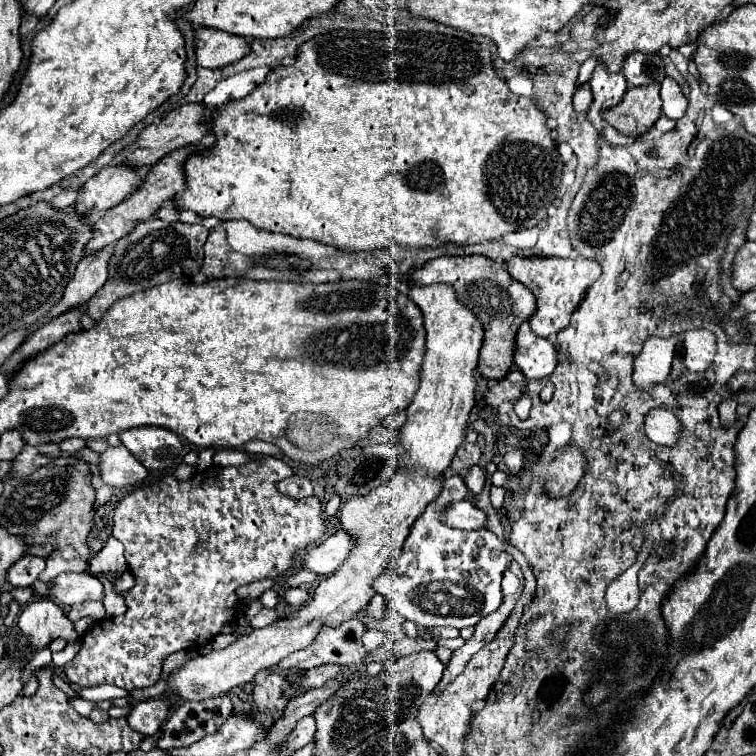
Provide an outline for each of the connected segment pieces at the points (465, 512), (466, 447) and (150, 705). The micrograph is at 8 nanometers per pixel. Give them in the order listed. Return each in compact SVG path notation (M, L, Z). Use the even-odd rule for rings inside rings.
M465 499L449 507L445 521L447 525L459 527L459 529L483 529L487 527L487 513L479 509L473 501Z
M461 443L461 447L457 449L453 461L451 461L451 469L457 471L457 473L463 473L467 469L471 469L473 465L477 465L481 459L481 449L477 445L471 445L471 443Z
M165 697L147 699L147 701L141 701L135 707L131 707L131 713L129 713L127 721L129 721L129 725L135 731L139 731L139 733L143 733L143 735L149 737L167 719L169 709L171 709L171 701L165 699Z

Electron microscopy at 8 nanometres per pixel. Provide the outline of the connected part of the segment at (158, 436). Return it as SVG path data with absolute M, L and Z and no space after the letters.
M133 427L125 429L121 443L147 467L168 469L183 449L179 437L165 427Z

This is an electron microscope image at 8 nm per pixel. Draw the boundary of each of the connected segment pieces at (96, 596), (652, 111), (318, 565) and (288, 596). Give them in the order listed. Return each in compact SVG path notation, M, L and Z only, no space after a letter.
M61 573L53 581L53 587L35 581L33 589L39 595L53 595L57 601L65 605L103 599L103 583L89 573Z
M641 85L625 91L613 109L603 109L603 119L623 135L641 135L661 117L661 85Z
M335 531L323 543L307 549L301 567L317 573L319 577L325 577L331 575L345 561L349 551L351 551L351 539L345 533Z
M289 589L287 593L281 595L283 601L287 605L301 605L305 599L307 599L307 591L301 591L301 589Z

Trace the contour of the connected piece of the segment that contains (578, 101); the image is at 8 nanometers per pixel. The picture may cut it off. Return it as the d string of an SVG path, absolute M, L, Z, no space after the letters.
M589 83L579 85L577 91L575 91L575 99L573 99L575 109L577 109L577 111L587 111L589 105L591 105L591 101L593 101L593 93L591 93Z

